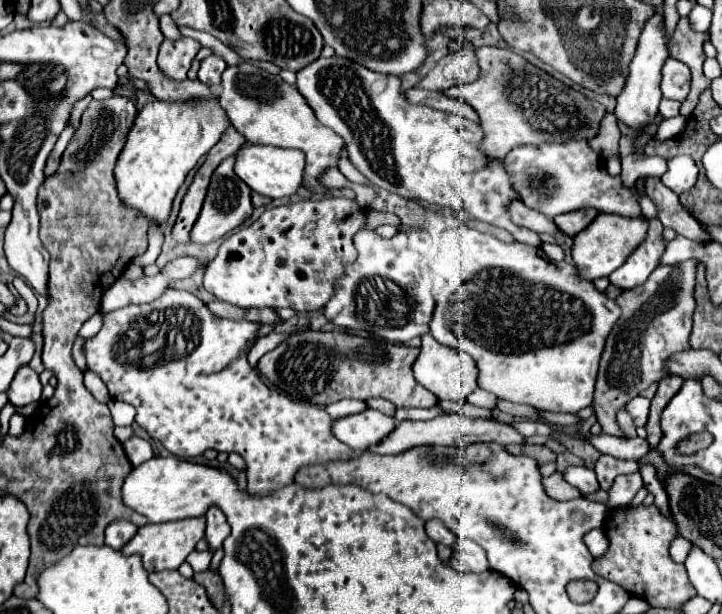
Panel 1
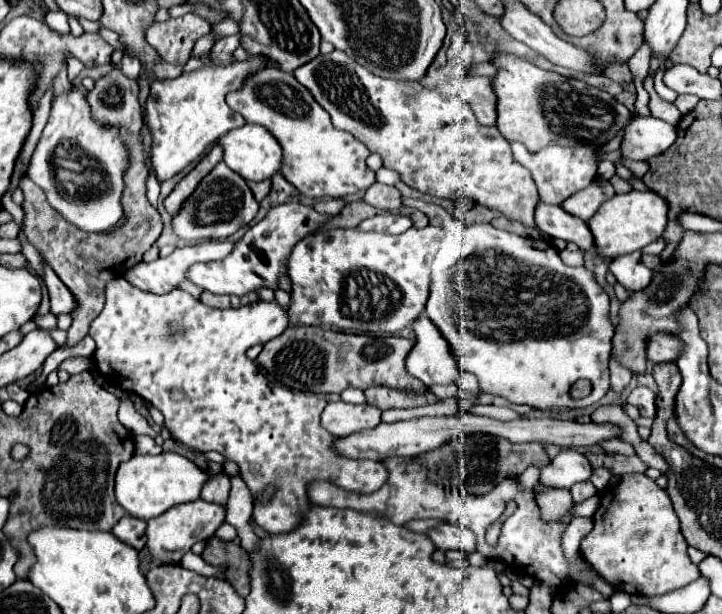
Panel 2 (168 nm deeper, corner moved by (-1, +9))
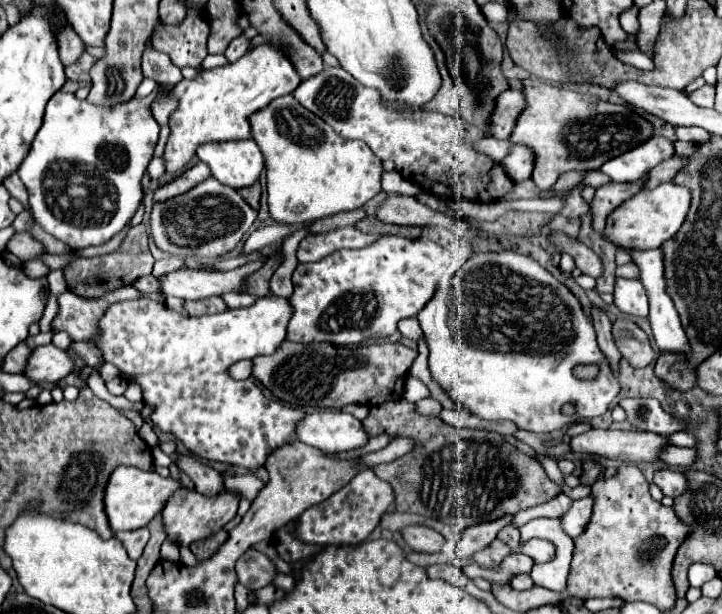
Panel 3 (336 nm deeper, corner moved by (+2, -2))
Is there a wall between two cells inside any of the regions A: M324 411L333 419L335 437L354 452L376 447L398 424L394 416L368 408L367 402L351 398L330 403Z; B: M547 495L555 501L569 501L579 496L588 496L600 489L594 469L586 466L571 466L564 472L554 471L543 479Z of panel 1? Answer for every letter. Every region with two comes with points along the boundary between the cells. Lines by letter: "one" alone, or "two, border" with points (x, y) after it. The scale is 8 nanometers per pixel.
A: two, border (367, 407), (365, 410), (333, 420)
B: two, border (563, 472), (564, 478), (582, 495)

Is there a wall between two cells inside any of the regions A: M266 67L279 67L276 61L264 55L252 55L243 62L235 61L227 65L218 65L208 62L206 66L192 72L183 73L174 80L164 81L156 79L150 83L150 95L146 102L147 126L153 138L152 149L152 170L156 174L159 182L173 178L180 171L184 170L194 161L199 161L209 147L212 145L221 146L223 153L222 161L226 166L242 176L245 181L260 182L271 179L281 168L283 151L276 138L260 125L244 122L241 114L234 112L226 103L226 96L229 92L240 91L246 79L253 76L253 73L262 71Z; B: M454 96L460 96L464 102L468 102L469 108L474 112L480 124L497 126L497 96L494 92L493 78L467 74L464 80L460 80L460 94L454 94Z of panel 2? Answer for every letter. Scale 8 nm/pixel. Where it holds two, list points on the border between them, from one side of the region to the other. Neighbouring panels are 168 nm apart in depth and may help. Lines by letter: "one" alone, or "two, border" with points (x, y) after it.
A: two, border (243, 121), (239, 127), (233, 127), (213, 143)
B: one

